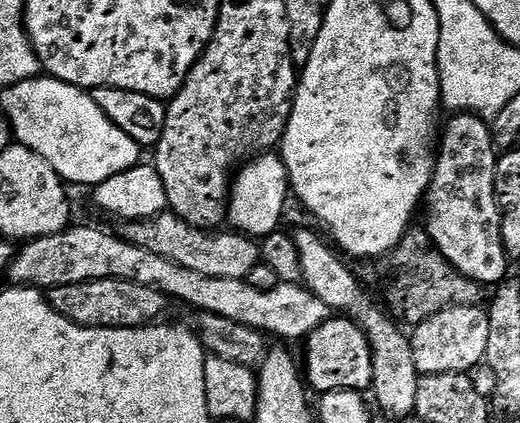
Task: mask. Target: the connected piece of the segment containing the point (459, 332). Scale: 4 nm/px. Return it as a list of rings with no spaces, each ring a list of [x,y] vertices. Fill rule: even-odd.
[[[454,305],[442,310],[426,322],[411,329],[410,339],[413,350],[413,363],[420,376],[442,374],[468,374],[485,363],[486,342],[490,342],[490,322],[483,307]]]

